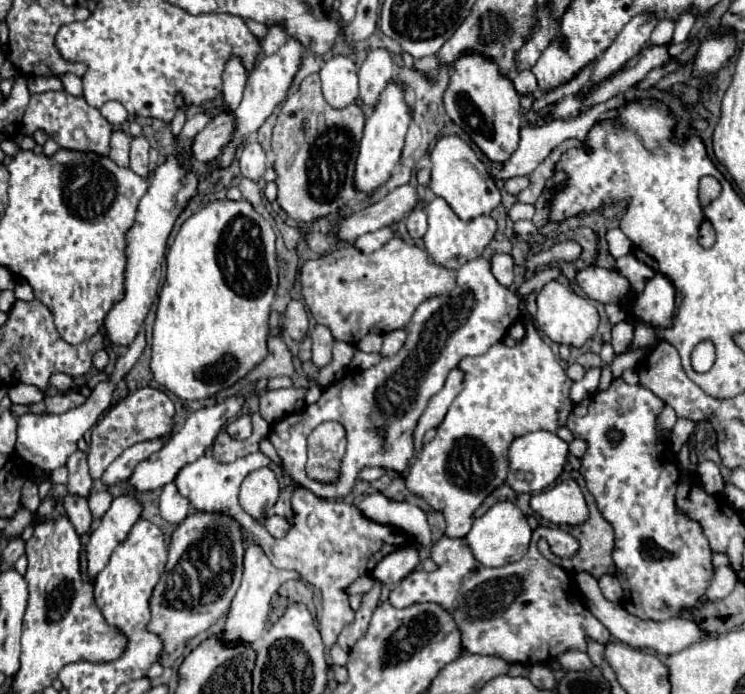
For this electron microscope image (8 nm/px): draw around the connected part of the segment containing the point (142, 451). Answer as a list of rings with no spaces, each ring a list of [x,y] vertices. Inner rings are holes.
[[[165,435],[165,437],[157,437],[157,439],[151,439],[151,441],[141,441],[141,443],[135,443],[135,445],[127,447],[127,449],[107,467],[107,471],[105,471],[105,475],[101,477],[101,481],[103,481],[105,485],[115,485],[115,483],[125,481],[125,479],[131,475],[133,467],[135,467],[139,461],[143,461],[143,459],[147,459],[151,453],[159,451],[169,439],[171,439],[171,437]]]

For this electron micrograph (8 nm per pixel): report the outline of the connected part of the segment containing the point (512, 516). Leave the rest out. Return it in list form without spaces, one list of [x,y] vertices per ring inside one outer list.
[[[505,501],[505,503],[497,503],[485,515],[475,519],[465,539],[469,547],[473,549],[473,555],[477,557],[479,563],[483,563],[485,567],[501,567],[501,565],[519,561],[525,555],[529,541],[531,541],[531,527],[523,511],[517,505]]]

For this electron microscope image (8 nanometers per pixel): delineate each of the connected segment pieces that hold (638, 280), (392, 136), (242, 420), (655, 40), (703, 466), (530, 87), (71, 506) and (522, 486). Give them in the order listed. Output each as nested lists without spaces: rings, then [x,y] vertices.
[[[633,253],[619,257],[617,263],[615,263],[615,267],[617,267],[617,271],[619,271],[623,277],[627,277],[629,283],[631,283],[629,299],[633,299],[635,295],[639,295],[639,293],[643,291],[643,287],[645,287],[645,281],[655,275],[655,271],[653,271],[651,267],[647,267],[645,263],[641,263],[639,259],[635,259]]]
[[[389,81],[375,105],[375,111],[371,113],[371,117],[365,123],[361,149],[359,149],[359,157],[357,157],[357,169],[355,169],[355,187],[359,191],[373,191],[375,187],[383,185],[389,179],[391,171],[399,163],[403,139],[405,139],[411,119],[413,117],[411,117],[409,105],[405,101],[403,85],[397,81]]]
[[[239,415],[235,421],[231,421],[225,431],[229,435],[233,435],[235,439],[247,439],[253,431],[253,425],[251,425],[251,415]]]
[[[661,19],[659,25],[655,27],[649,43],[653,43],[653,45],[669,43],[671,37],[673,37],[673,31],[675,31],[675,21],[673,21],[673,19]]]
[[[703,461],[703,463],[699,463],[697,473],[699,473],[701,483],[705,483],[705,491],[723,491],[725,481],[723,481],[719,465],[715,461]]]
[[[519,71],[517,75],[511,77],[511,81],[513,81],[513,85],[515,85],[515,89],[519,93],[535,93],[537,87],[539,87],[537,79],[535,79],[535,75],[531,71]]]
[[[67,493],[67,495],[63,497],[63,507],[65,507],[65,511],[67,511],[69,521],[71,521],[73,527],[77,529],[77,533],[79,533],[79,535],[87,533],[89,527],[91,527],[91,521],[93,521],[91,511],[89,511],[89,507],[87,507],[87,499],[85,499],[85,497],[79,497],[79,495],[69,495],[69,493]]]
[[[533,431],[523,437],[517,437],[509,449],[509,475],[507,483],[517,493],[537,493],[555,483],[561,475],[563,467],[567,465],[569,443],[549,431]]]

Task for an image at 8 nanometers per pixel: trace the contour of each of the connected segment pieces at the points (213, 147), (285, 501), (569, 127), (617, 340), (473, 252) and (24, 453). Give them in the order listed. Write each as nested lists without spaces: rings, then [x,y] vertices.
[[[223,111],[217,115],[191,143],[193,157],[197,161],[213,161],[231,143],[235,135],[235,113]]]
[[[291,489],[281,491],[281,497],[279,497],[277,505],[275,505],[273,509],[269,509],[267,515],[275,515],[275,513],[277,513],[277,515],[285,515],[287,519],[291,519],[293,511],[291,511],[291,503],[289,503],[289,499],[291,499]]]
[[[619,95],[619,97],[613,97],[609,99],[607,103],[601,103],[597,107],[591,107],[585,115],[579,115],[577,119],[567,119],[567,121],[553,121],[553,123],[545,123],[541,127],[523,127],[521,129],[521,141],[519,141],[519,147],[517,151],[503,163],[503,169],[501,169],[501,179],[511,179],[511,177],[521,177],[521,175],[529,175],[557,145],[561,145],[563,141],[575,137],[579,141],[585,139],[589,127],[593,127],[593,123],[597,121],[603,121],[603,119],[613,119],[613,115],[617,115],[617,109],[625,103],[625,99]]]
[[[628,320],[622,321],[612,327],[611,344],[615,349],[615,355],[625,353],[631,347],[633,341],[634,325]]]
[[[435,197],[431,203],[427,203],[425,213],[427,213],[427,219],[429,219],[429,229],[423,237],[425,249],[429,251],[429,255],[435,263],[441,263],[443,267],[449,267],[449,269],[457,269],[463,263],[467,263],[469,259],[479,257],[497,231],[497,223],[491,215],[479,215],[471,221],[461,221],[453,213],[453,209],[447,205],[447,201],[441,199],[441,197]]]
[[[142,332],[139,333],[135,337],[135,341],[129,345],[127,353],[117,359],[117,365],[115,365],[113,375],[107,381],[101,381],[91,391],[91,395],[87,397],[87,401],[83,405],[79,405],[75,409],[69,409],[69,411],[65,411],[61,415],[23,415],[19,419],[19,427],[17,427],[17,447],[15,447],[15,455],[21,457],[27,465],[41,467],[41,469],[45,469],[49,473],[55,471],[57,467],[61,467],[67,461],[67,457],[77,449],[77,441],[85,435],[85,431],[89,431],[99,421],[99,417],[103,415],[103,411],[111,405],[111,395],[113,395],[115,385],[137,363],[137,359],[141,357],[146,344],[145,334]]]

